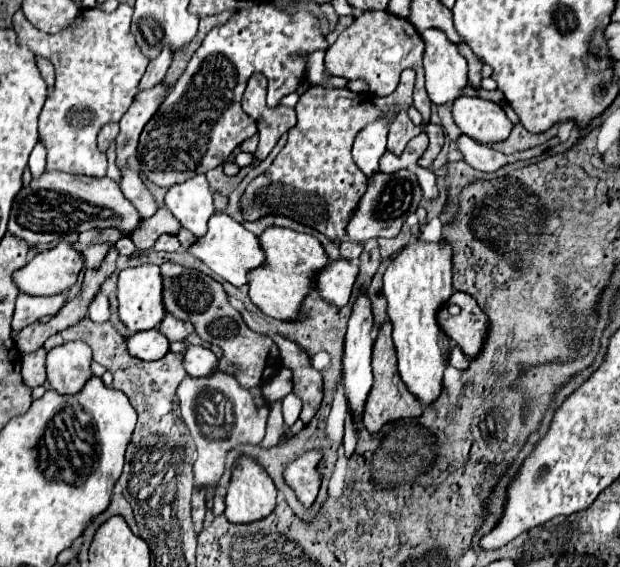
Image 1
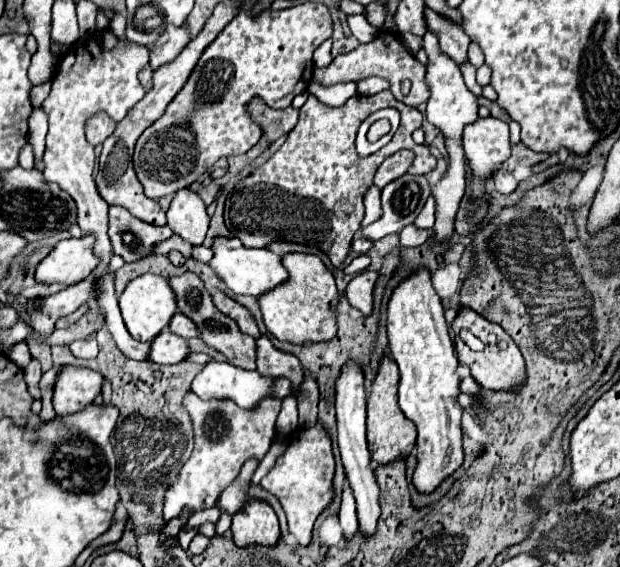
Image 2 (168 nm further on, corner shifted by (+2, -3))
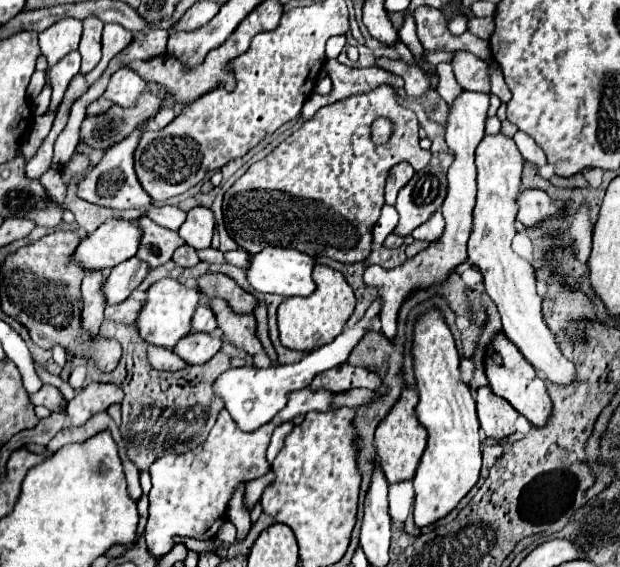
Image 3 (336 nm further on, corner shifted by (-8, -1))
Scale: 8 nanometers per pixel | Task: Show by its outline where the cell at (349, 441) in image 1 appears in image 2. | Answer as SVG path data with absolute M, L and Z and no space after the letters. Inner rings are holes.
M344 480L344 492L342 492L342 504L340 504L340 524L342 524L342 530L348 536L352 536L358 528L358 522L356 522L356 500L352 496L352 488L348 484L348 480Z

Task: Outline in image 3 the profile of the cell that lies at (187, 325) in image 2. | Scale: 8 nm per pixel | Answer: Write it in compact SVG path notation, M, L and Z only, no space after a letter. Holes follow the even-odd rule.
M200 304L194 314L194 330L196 332L214 332L216 330L216 316L208 304Z

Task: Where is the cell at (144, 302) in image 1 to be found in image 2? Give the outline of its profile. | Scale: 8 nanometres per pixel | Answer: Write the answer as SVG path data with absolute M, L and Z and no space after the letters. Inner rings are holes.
M144 274L138 276L134 280L130 280L122 292L122 296L118 298L120 302L120 310L122 310L122 318L124 324L128 328L128 332L140 340L140 342L152 342L154 336L168 326L170 318L176 312L176 298L172 294L172 288L168 284L166 278L160 278L156 274Z

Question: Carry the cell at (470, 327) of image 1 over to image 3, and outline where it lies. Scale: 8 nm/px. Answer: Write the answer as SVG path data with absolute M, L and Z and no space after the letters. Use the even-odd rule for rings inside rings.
M504 334L496 336L494 346L496 346L502 360L500 360L500 364L494 364L492 360L486 360L486 374L488 374L488 380L490 380L490 388L494 390L494 394L508 400L510 406L518 414L522 414L532 426L542 428L552 414L552 400L548 396L544 380L536 380L536 370L522 358L518 348L514 348L512 342L504 338Z

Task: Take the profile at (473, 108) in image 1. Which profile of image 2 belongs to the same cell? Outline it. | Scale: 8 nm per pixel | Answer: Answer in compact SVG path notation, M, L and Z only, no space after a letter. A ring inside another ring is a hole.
M494 116L478 118L476 124L464 128L462 146L474 174L470 194L470 210L474 210L478 198L486 190L486 180L510 156L508 124Z

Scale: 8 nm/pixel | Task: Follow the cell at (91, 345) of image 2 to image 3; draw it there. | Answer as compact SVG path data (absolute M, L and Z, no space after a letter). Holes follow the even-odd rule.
M82 360L82 362L72 370L68 382L70 382L70 386L72 386L74 390L80 390L82 384L84 384L84 378L86 378L86 362Z

